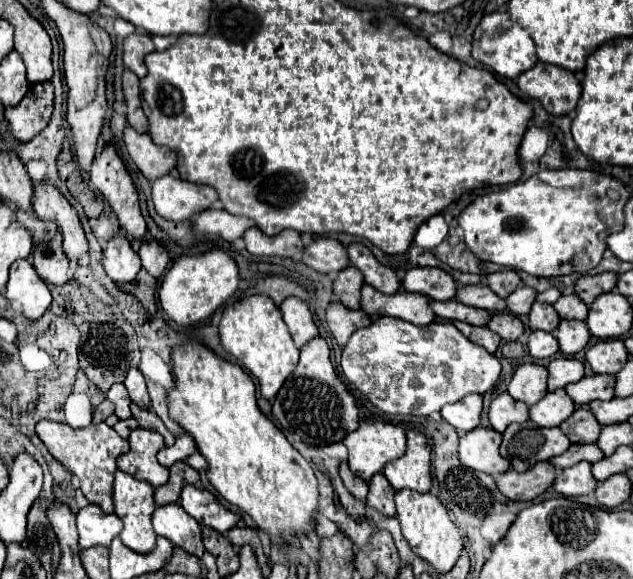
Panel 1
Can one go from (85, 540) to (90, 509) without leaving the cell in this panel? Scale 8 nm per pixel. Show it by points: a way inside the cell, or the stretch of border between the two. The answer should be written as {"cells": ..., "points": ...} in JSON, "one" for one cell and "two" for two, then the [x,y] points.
{"cells":"one","points":[[94,533],[88,519]]}

